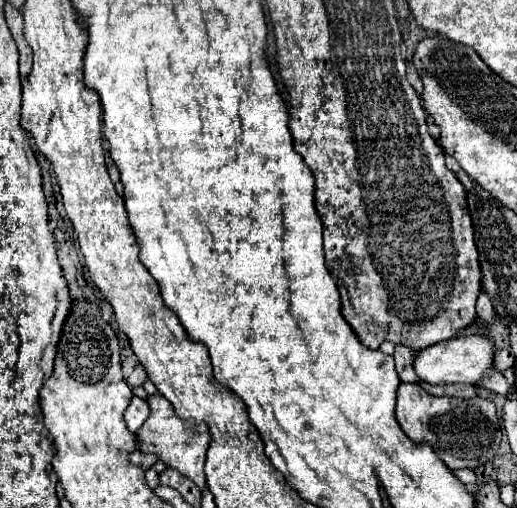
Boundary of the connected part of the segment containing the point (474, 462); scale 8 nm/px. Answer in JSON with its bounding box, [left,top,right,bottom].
[395,384,501,470]

